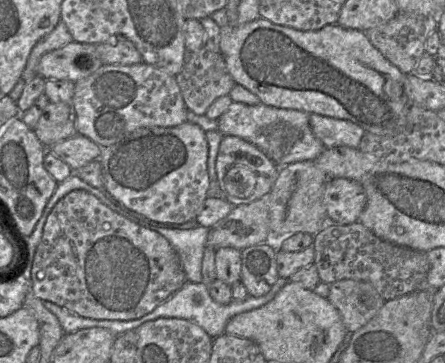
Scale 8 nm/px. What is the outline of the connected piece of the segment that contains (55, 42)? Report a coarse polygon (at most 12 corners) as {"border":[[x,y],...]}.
{"border":[[59,22],[32,49],[21,80],[27,84],[48,52],[73,41],[66,25]]}

